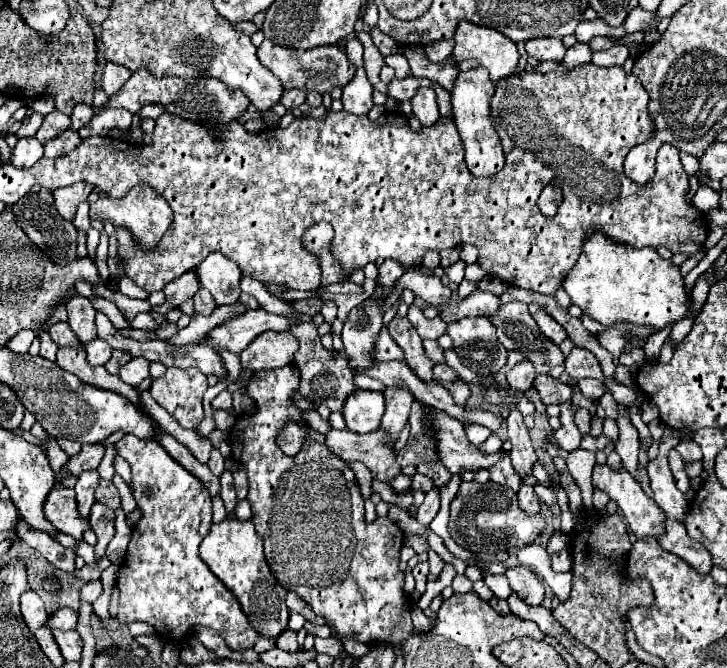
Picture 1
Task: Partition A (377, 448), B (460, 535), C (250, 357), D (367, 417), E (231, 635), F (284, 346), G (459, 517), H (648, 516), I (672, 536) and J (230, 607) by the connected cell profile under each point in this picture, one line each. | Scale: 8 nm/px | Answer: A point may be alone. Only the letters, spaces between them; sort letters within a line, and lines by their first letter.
A
B G
C F
D
E J
H
I

